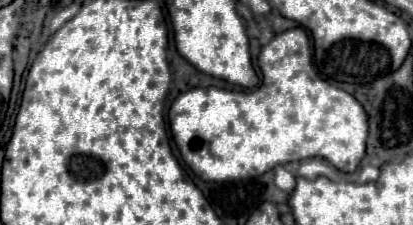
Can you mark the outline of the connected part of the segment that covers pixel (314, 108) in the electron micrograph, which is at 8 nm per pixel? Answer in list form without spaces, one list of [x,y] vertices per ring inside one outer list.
[[[303,28],[277,34],[259,54],[263,82],[253,92],[193,88],[169,108],[169,124],[185,164],[207,182],[263,176],[279,164],[325,158],[341,172],[355,172],[369,134],[363,106],[345,90],[319,78]]]

